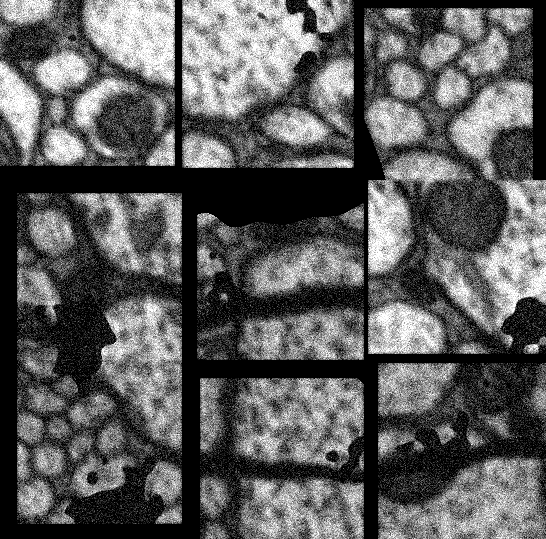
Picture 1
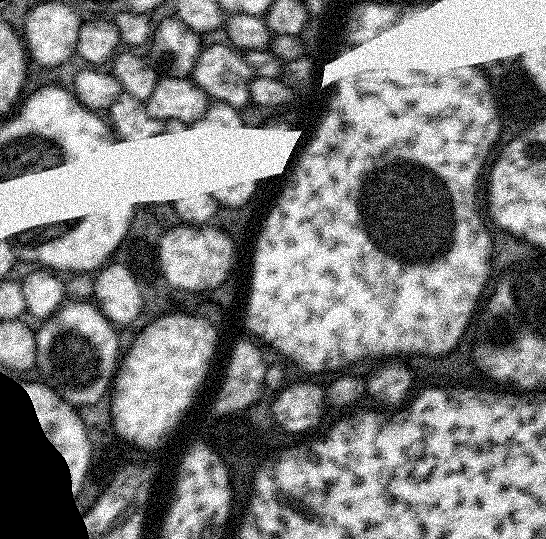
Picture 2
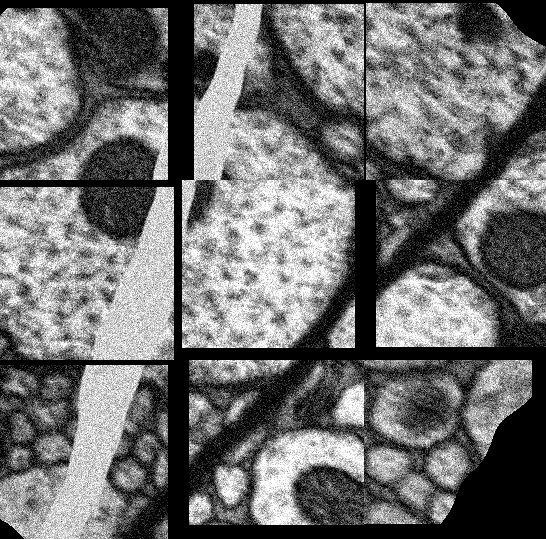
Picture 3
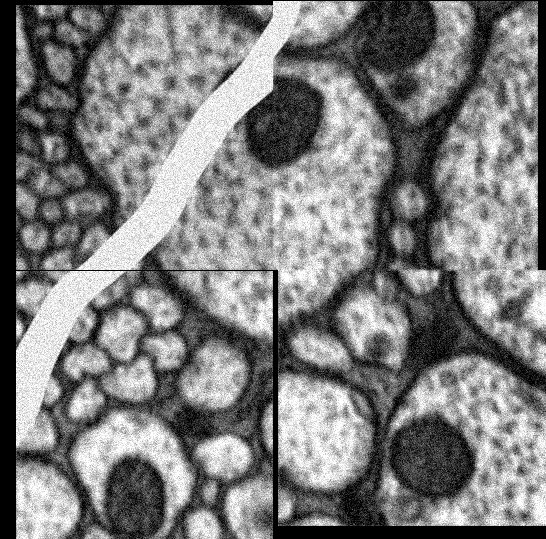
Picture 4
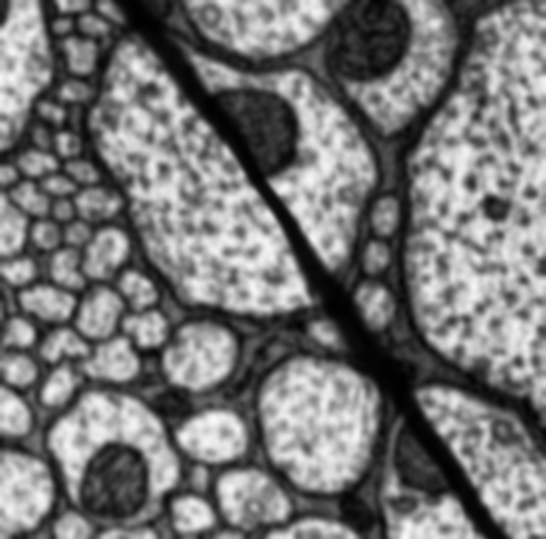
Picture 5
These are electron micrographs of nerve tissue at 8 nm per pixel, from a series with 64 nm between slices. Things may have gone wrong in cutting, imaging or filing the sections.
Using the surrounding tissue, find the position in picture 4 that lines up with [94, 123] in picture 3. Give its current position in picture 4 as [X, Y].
[316, 61]

